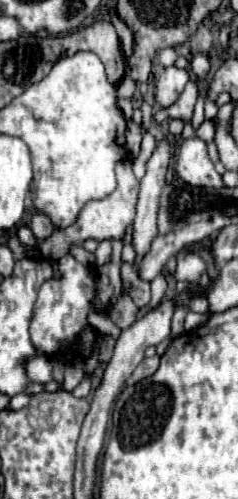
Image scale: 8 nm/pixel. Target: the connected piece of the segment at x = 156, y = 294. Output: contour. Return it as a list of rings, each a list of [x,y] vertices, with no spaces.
[[[160,273],[155,279],[153,279],[153,281],[151,281],[151,301],[149,305],[139,310],[137,319],[139,319],[139,317],[143,317],[143,315],[145,315],[148,311],[153,310],[160,304],[162,298],[164,297],[167,285],[166,275],[163,273]]]

